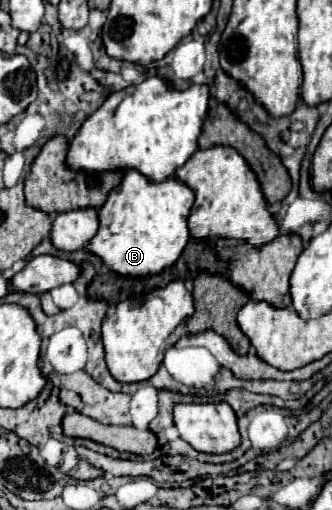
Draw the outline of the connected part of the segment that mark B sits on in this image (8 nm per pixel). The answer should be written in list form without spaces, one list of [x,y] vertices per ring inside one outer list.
[[[125,171],[121,183],[109,191],[107,201],[99,209],[99,229],[85,251],[99,257],[105,267],[121,277],[159,275],[179,259],[189,241],[187,217],[193,201],[193,191],[173,177],[151,183],[137,171]]]

